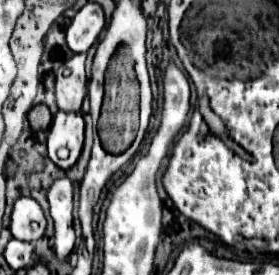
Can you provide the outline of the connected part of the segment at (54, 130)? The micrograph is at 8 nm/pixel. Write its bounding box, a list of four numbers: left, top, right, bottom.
[48,112,84,170]

